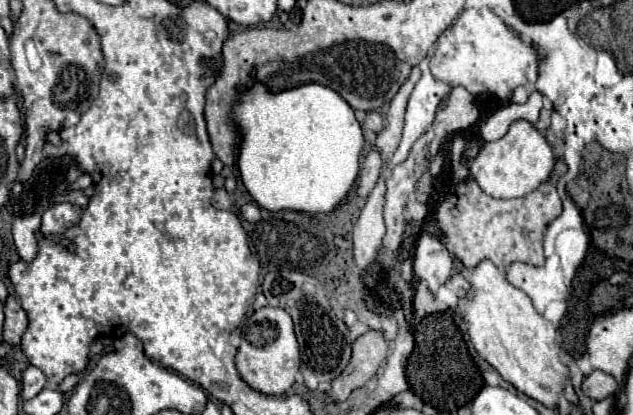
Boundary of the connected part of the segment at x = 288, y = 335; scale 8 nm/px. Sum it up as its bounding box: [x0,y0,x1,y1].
[235,306,299,396]

